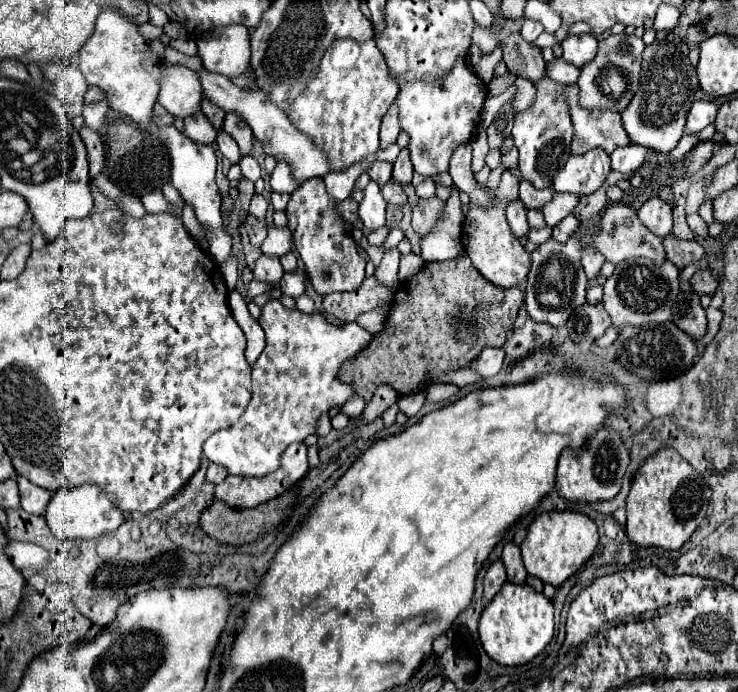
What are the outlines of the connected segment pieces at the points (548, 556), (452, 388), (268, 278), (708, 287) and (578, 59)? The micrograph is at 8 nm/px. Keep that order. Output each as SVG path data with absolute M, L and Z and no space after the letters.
M574 511L542 513L530 525L528 537L520 545L522 559L524 559L528 575L534 575L542 583L548 583L556 589L568 577L578 573L588 559L592 559L596 547L598 547L598 527L596 527L596 523L588 515L574 513Z
M438 383L438 385L430 385L426 391L426 401L428 403L442 403L448 401L450 397L458 395L460 387L454 383Z
M262 255L256 261L252 273L254 273L256 281L264 281L264 283L270 283L270 285L278 285L280 277L284 275L280 261L276 257L268 257L268 255Z
M698 271L692 277L692 287L698 295L714 295L718 289L718 279L710 271Z
M580 35L580 37L566 37L562 41L562 49L564 49L564 61L568 61L570 65L582 69L588 61L592 61L592 57L596 57L596 49L598 49L598 39L594 35Z

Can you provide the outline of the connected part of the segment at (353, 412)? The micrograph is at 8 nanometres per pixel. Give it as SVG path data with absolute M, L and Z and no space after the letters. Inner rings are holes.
M356 395L354 399L350 399L344 407L342 407L342 413L346 415L346 417L350 417L350 419L356 419L356 417L360 417L360 413L364 411L364 401L362 401L362 397L360 395Z

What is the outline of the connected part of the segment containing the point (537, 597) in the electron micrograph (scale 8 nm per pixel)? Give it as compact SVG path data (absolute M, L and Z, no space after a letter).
M504 583L500 593L490 601L480 617L480 641L490 659L504 667L530 663L554 637L554 607L544 593L536 593L528 585Z

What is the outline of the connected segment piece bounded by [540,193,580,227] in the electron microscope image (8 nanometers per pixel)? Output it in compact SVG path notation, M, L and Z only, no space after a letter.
M554 193L552 201L548 201L544 207L540 207L544 219L546 219L546 225L548 227L554 227L556 223L560 223L566 215L570 215L576 205L580 201L580 195L566 195L566 193Z

